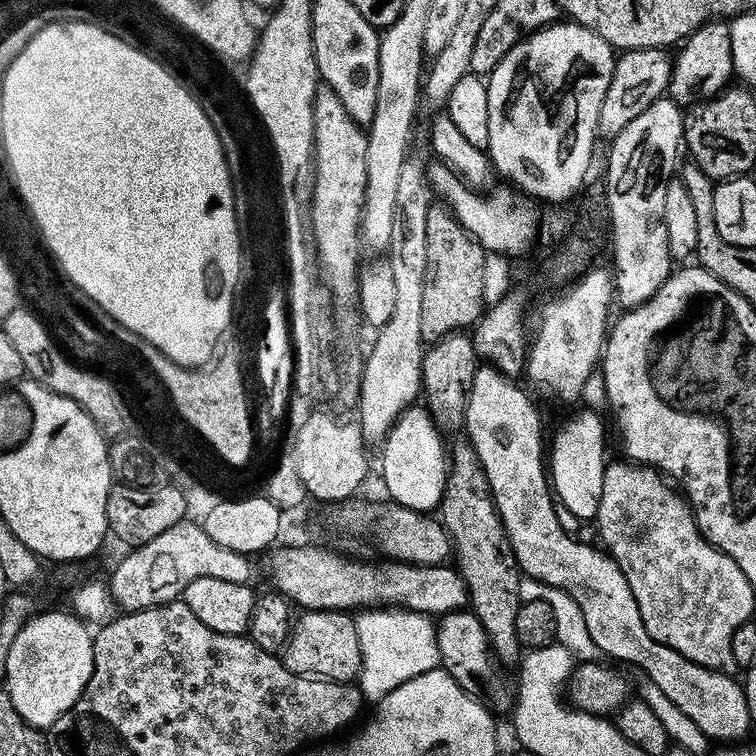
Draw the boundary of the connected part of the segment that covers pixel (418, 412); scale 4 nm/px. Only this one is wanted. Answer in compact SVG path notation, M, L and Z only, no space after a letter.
M420 404L409 407L396 420L382 442L382 478L390 500L420 513L435 511L444 496L448 456L441 431L427 409Z

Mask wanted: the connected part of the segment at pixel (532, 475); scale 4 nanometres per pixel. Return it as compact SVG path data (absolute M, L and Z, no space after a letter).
M491 366L477 367L474 374L472 389L468 392L468 409L464 415L466 439L474 446L480 459L482 470L492 488L492 501L496 504L496 512L500 516L502 526L508 535L512 552L516 556L516 565L521 573L530 579L540 580L550 587L560 588L569 592L578 602L585 619L586 629L593 638L597 653L603 654L609 661L625 660L636 668L644 671L643 675L662 690L678 710L686 714L689 725L697 728L704 736L720 742L736 742L744 732L744 727L750 723L748 714L748 699L744 693L741 681L727 676L727 671L715 668L703 668L690 658L678 654L673 648L659 644L646 630L642 622L642 614L638 610L638 602L634 602L634 590L630 590L630 582L626 582L626 574L618 566L618 562L607 555L596 560L596 552L588 544L568 536L566 529L560 525L557 505L554 503L554 493L546 475L546 436L540 433L540 416L532 405L532 400L504 373Z

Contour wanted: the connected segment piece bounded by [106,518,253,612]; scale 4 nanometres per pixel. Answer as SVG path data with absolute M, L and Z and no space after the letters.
M192 518L174 522L170 530L129 552L132 553L121 558L112 577L106 580L113 601L119 607L121 604L124 612L141 612L179 600L194 578L222 578L222 582L246 585L253 583L252 564L248 561L251 559L245 553L218 546L218 542L206 534L203 523L196 521L195 524Z

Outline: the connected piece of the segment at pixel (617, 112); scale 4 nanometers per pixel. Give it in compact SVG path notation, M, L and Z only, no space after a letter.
M639 48L629 52L621 51L616 56L610 86L606 90L606 98L602 98L602 110L598 114L598 136L601 141L612 141L627 124L638 118L638 114L642 114L642 110L646 110L646 106L667 93L673 61L673 57L668 55L662 48Z

